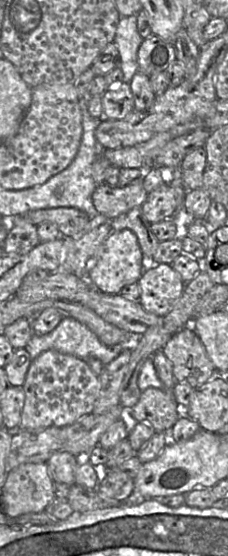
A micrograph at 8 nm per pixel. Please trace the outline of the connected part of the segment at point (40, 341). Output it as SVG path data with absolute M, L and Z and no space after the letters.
M63 317L51 332L33 334L25 349L31 361L44 351L55 350L81 359L96 358L107 365L125 350L125 346L106 346L85 325L73 318Z

